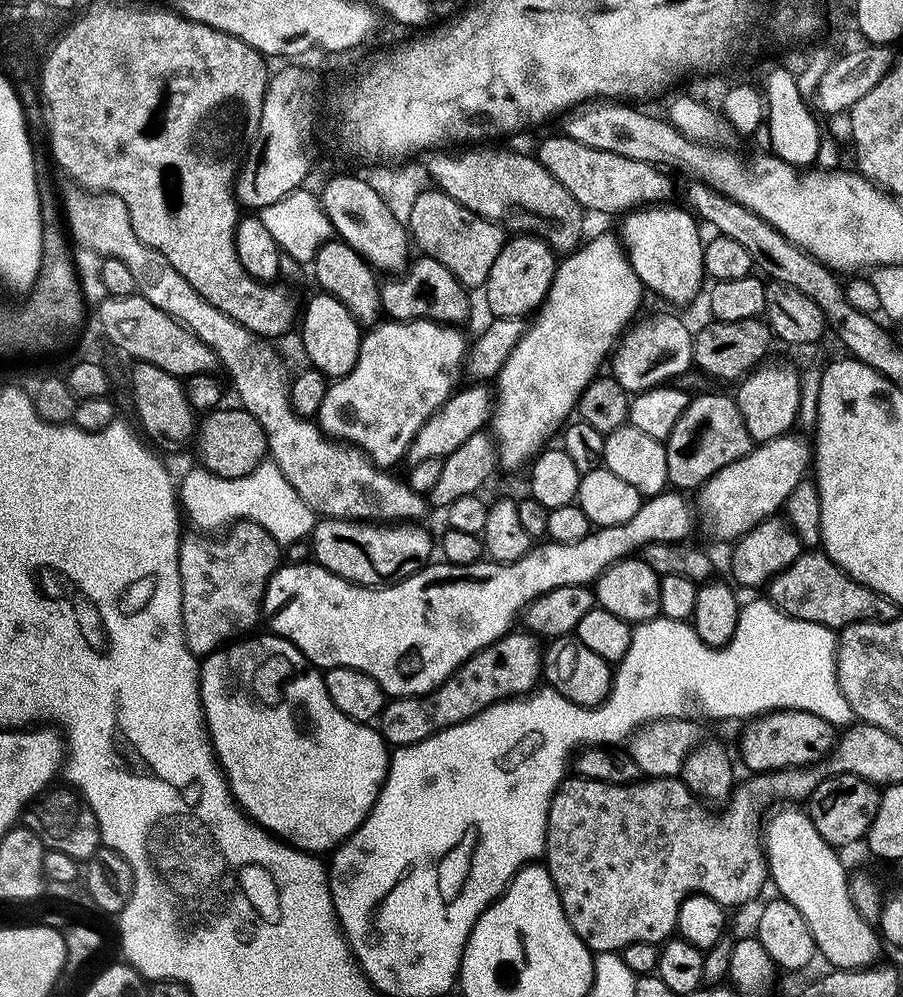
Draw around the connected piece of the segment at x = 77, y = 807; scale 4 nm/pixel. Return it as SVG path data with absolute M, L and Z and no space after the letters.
M49 787L40 793L22 813L23 827L29 828L47 850L62 850L62 854L70 854L78 862L86 862L102 846L98 818L94 818L94 810L85 802L83 796L71 787Z

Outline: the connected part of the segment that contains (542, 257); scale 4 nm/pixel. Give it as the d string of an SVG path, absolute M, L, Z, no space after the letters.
M516 234L505 243L504 249L494 258L494 266L490 266L490 278L485 282L482 295L486 298L486 304L495 318L521 319L530 312L533 313L547 298L552 285L552 279L556 273L558 263L557 253L552 251L544 240L535 234Z

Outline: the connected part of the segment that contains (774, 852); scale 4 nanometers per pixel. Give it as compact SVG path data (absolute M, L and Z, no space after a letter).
M784 806L780 813L777 814L776 817L773 818L772 821L767 821L766 827L763 829L762 835L764 838L764 850L768 854L768 874L771 880L771 883L774 885L776 883L776 888L779 895L786 902L790 902L790 906L794 906L794 910L798 910L802 914L802 918L806 918L806 926L810 926L810 934L814 938L814 942L816 943L817 953L822 957L825 956L826 959L832 963L831 967L833 969L865 969L869 966L875 965L877 961L880 959L880 948L882 949L882 937L877 931L875 927L872 928L869 921L858 911L856 908L855 902L852 900L852 890L850 887L850 876L848 880L848 872L844 869L844 864L840 861L840 856L835 847L826 842L826 838L822 838L822 834L818 834L818 830L814 830L814 822L810 822L810 818L808 817L807 811L798 809L796 806Z

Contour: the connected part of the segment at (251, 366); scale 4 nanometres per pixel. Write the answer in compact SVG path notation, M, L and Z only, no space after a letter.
M79 187L62 196L62 210L64 220L73 238L79 246L82 245L92 250L97 257L122 261L124 266L129 268L130 274L134 277L137 293L144 296L158 310L170 314L178 323L184 325L189 332L194 333L199 340L206 342L210 350L215 354L217 361L232 375L232 388L236 391L239 407L245 408L262 426L268 443L268 456L271 463L282 470L286 482L298 490L298 498L310 506L310 510L316 513L317 517L329 520L359 520L361 522L416 522L430 512L430 505L419 492L412 492L408 489L403 479L395 480L388 470L381 470L355 446L345 447L343 443L331 438L326 438L321 432L319 423L298 415L292 409L288 400L288 386L290 383L289 373L284 373L284 364L280 360L272 360L269 364L260 364L260 346L265 344L265 337L256 335L255 332L246 330L234 318L222 314L210 302L204 298L190 284L178 270L167 261L166 256L160 251L148 248L133 232L133 224L130 222L129 211L125 203L112 193L92 193L88 190L81 190Z

